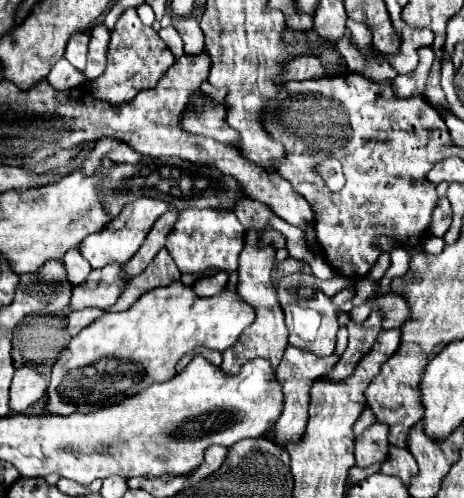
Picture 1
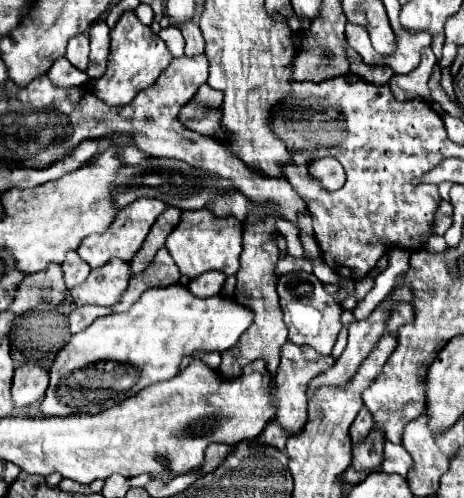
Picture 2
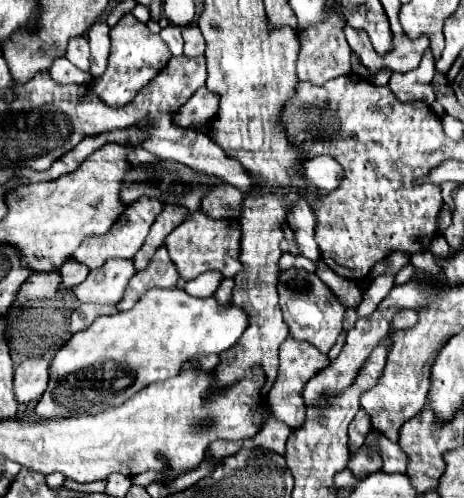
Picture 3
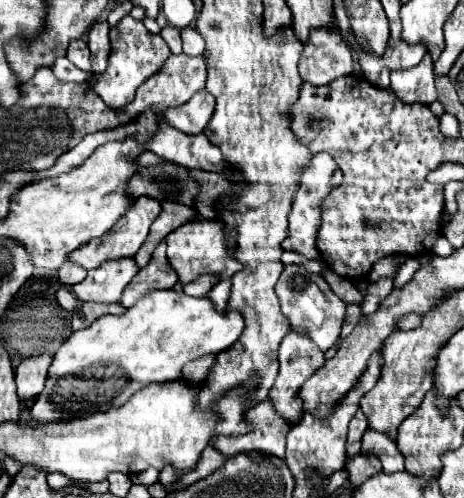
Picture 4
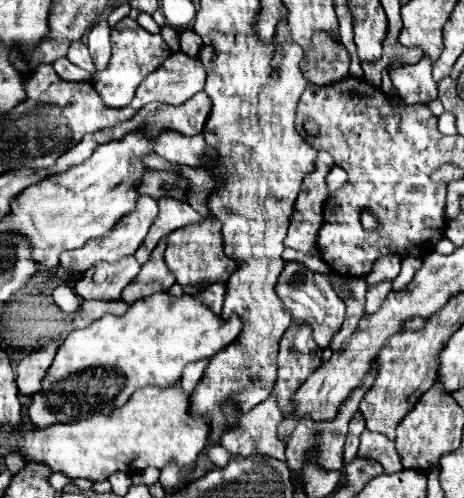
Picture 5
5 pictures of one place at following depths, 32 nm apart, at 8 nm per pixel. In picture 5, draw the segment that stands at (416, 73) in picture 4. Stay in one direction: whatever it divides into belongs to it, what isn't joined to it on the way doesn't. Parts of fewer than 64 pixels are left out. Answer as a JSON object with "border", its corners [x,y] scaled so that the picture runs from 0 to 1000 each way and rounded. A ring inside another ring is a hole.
{"border":[[[922,112],[892,133],[845,141],[841,157],[871,209],[922,209],[944,197],[940,165],[931,157],[931,124]]]}

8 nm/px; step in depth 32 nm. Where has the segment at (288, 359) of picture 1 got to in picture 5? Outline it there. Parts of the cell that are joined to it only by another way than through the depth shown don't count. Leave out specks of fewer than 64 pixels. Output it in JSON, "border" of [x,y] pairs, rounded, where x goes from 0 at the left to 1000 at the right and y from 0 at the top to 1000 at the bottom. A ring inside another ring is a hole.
{"border":[[[625,655],[603,683],[599,711],[599,763],[591,771],[586,795],[599,803],[603,827],[629,819],[629,787],[694,731],[694,703],[668,675],[659,655]]]}

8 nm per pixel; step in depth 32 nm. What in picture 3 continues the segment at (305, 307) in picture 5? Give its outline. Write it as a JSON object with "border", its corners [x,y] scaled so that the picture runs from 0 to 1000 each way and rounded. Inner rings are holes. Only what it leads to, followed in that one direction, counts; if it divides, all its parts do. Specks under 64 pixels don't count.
{"border":[[[638,538],[603,550],[599,590],[603,590],[603,618],[612,627],[612,647],[625,659],[625,675],[647,687],[668,687],[690,707],[707,711],[728,671],[737,667],[737,635],[746,622],[737,606],[711,586],[711,578],[681,550]]]}

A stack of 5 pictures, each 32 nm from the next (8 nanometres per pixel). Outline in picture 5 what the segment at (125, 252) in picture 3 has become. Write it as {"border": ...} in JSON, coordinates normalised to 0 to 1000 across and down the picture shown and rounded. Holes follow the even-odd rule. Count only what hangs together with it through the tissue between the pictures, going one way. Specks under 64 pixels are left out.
{"border":[[[302,394],[293,422],[276,426],[276,434],[259,438],[254,450],[250,450],[250,458],[241,458],[237,474],[220,474],[216,482],[190,482],[190,490],[181,490],[177,498],[138,506],[134,510],[134,534],[159,538],[159,542],[190,542],[190,538],[198,538],[198,530],[211,530],[211,526],[250,526],[250,522],[259,522],[267,514],[289,510],[297,502],[297,494],[306,490],[310,474],[319,470],[319,458],[332,446],[336,434],[341,434],[341,406],[328,402],[323,394]]]}

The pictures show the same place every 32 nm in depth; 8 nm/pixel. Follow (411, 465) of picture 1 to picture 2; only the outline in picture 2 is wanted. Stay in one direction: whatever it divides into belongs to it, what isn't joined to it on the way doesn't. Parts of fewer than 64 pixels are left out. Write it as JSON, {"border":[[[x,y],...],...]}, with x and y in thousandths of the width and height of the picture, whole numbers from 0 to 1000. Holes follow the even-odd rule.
{"border":[[[832,888],[823,940],[832,940],[836,952],[862,952],[862,956],[875,960],[879,948],[892,940],[892,928],[888,928],[888,916],[871,904],[871,896]]]}

